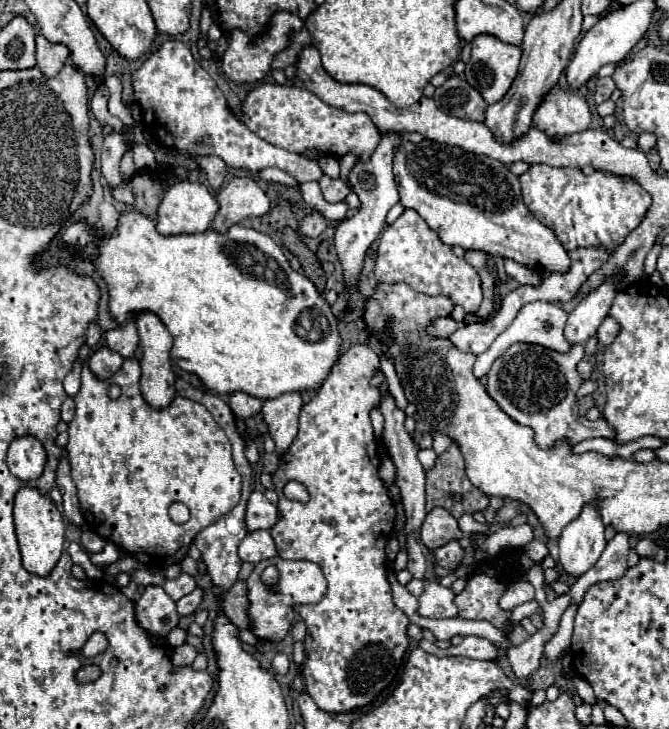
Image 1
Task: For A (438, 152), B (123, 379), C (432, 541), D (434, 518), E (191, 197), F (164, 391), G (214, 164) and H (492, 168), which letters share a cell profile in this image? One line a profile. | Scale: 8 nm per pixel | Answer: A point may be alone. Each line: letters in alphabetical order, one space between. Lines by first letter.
A H
B
C D
E
F
G

